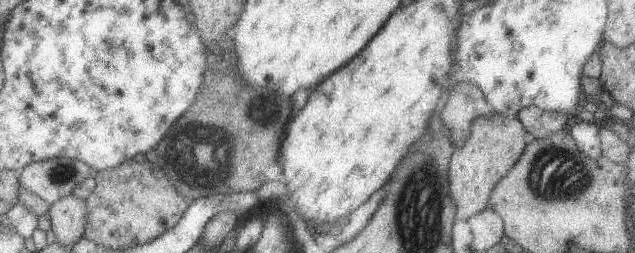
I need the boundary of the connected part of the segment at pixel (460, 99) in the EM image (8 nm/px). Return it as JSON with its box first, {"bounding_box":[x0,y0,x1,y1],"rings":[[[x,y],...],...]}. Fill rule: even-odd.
{"bounding_box":[441,82,496,141],"rings":[[[458,82],[441,112],[443,126],[451,132],[451,140],[466,141],[471,132],[472,122],[477,117],[492,117],[496,110],[487,102],[483,91],[476,84]]]}

